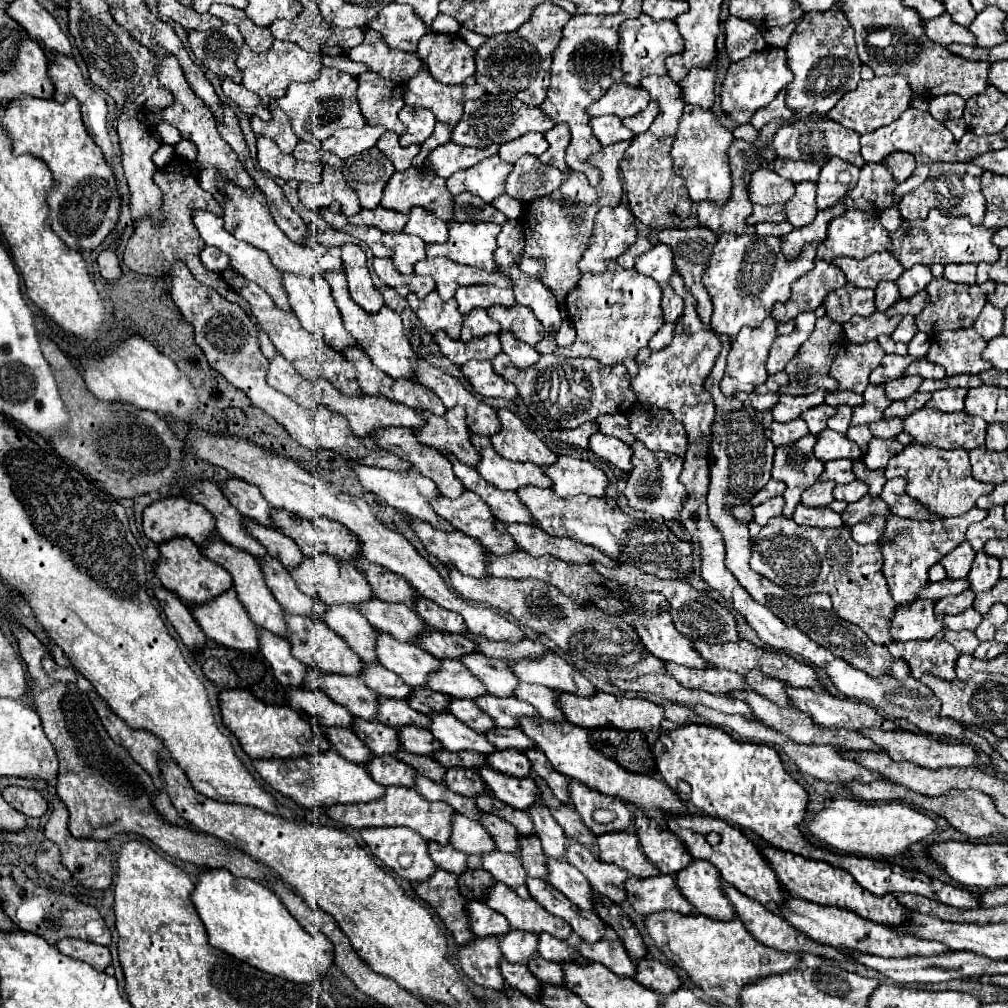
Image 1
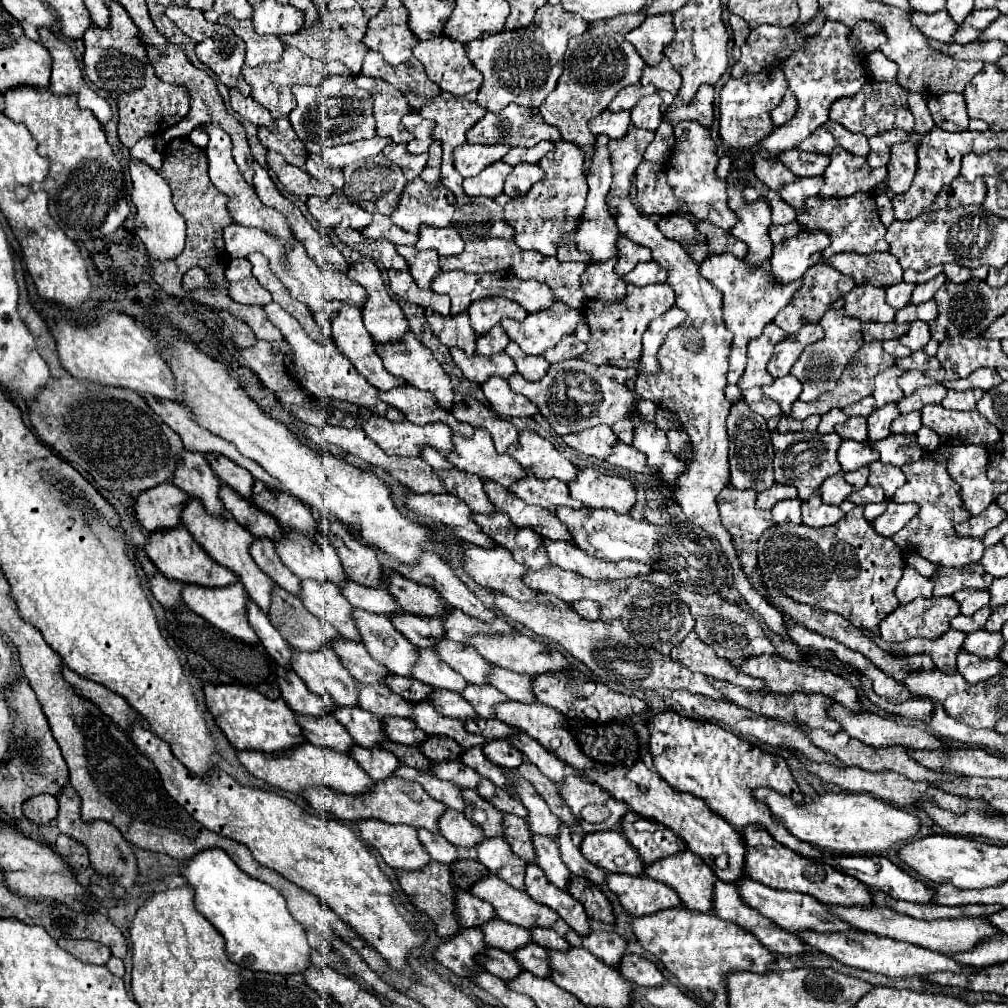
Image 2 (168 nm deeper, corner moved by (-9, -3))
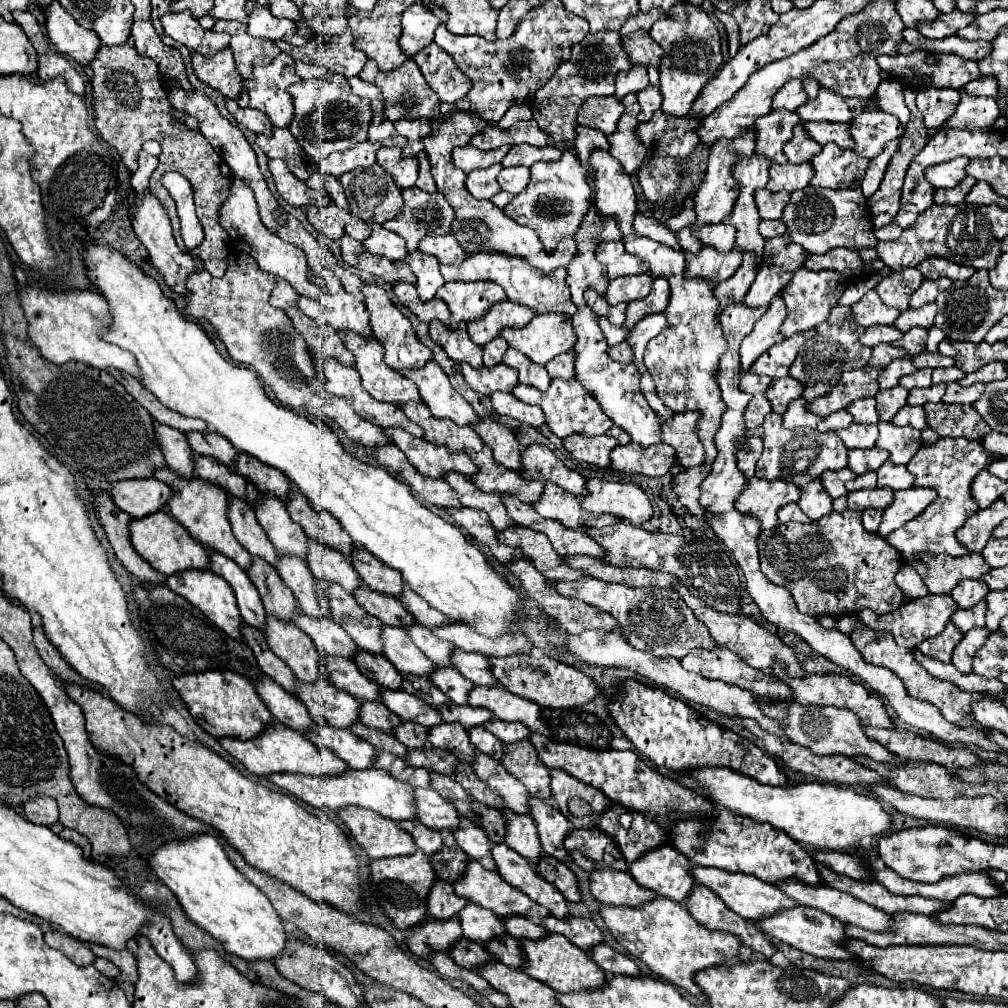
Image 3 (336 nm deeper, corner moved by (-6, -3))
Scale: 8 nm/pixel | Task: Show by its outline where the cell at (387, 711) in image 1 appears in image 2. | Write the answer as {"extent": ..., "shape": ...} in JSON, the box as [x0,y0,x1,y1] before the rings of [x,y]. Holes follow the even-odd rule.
{"extent":[357,684,413,718],"shape":[[[357,684],[359,686],[359,708],[377,714],[379,718],[385,716],[401,716],[411,718],[413,706],[403,698],[397,698],[387,684]]]}

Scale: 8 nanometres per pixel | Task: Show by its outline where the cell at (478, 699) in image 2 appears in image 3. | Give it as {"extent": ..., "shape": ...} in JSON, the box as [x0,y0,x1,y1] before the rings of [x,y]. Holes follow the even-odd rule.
{"extent":[430,666,474,704],"shape":[[[436,666],[434,674],[430,676],[434,686],[438,686],[454,704],[466,704],[468,702],[468,692],[474,688],[474,684],[464,678],[454,666],[442,668]]]}

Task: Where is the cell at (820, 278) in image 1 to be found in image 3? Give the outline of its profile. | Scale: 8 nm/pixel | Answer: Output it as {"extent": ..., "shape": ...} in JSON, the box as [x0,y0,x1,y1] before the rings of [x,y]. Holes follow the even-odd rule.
{"extent":[782,268,848,338],"shape":[[[798,268],[794,278],[790,280],[790,284],[782,290],[782,298],[786,302],[786,308],[788,308],[788,316],[782,324],[782,336],[788,338],[796,332],[804,332],[804,330],[810,330],[810,328],[816,328],[820,322],[824,322],[830,314],[830,308],[834,308],[840,300],[840,296],[844,294],[848,286],[848,280],[836,272],[836,270],[820,270],[820,272],[814,272],[814,270],[806,270],[806,268]]]}

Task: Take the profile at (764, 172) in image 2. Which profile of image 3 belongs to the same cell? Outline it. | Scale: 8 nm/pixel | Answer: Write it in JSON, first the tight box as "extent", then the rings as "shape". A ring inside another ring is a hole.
{"extent":[756,110,800,162],"shape":[[[772,110],[756,122],[756,154],[770,158],[772,162],[788,162],[782,152],[784,144],[790,140],[792,128],[800,122],[794,112]]]}

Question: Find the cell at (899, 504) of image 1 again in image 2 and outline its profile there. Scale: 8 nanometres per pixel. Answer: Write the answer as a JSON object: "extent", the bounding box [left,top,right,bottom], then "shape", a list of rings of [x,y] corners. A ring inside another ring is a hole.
{"extent":[891,458,983,568],"shape":[[[921,458],[917,462],[905,464],[903,474],[907,482],[895,492],[891,498],[893,502],[915,502],[919,506],[919,512],[915,518],[911,518],[897,534],[891,536],[891,540],[903,550],[903,552],[917,552],[919,556],[951,568],[965,568],[969,564],[979,564],[983,556],[983,540],[979,538],[959,538],[953,532],[955,522],[965,522],[969,514],[961,508],[957,482],[951,480],[951,476],[945,470],[945,462],[933,462],[931,458]]]}

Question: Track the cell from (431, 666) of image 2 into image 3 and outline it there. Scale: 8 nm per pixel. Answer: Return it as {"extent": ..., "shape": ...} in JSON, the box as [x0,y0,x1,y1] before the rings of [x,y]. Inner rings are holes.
{"extent":[382,626,434,676],"shape":[[[386,626],[382,630],[382,654],[396,666],[400,674],[430,676],[434,672],[434,662],[430,662],[416,646],[404,628]]]}

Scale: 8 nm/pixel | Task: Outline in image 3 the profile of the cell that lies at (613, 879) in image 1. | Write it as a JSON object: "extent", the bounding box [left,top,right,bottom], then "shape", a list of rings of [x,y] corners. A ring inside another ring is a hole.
{"extent":[528,798,572,862],"shape":[[[530,798],[528,806],[546,856],[554,856],[562,862],[570,860],[568,850],[564,848],[564,838],[572,826],[568,818],[558,808],[552,808],[550,802],[542,802],[540,798]]]}

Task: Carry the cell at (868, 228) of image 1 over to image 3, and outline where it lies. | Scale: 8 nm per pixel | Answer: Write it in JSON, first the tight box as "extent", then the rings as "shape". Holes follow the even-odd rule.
{"extent":[782,184,878,254],"shape":[[[810,184],[790,194],[790,202],[784,208],[782,220],[788,228],[786,232],[790,240],[800,244],[810,254],[826,254],[828,250],[838,246],[858,250],[858,248],[874,248],[878,244],[866,208],[866,198],[860,188],[832,190]]]}

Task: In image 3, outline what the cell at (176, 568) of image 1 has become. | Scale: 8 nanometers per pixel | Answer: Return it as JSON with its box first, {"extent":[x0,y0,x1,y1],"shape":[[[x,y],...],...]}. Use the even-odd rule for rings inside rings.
{"extent":[130,510,210,574],"shape":[[[158,510],[158,514],[150,514],[150,518],[138,518],[138,520],[130,520],[130,542],[134,546],[134,550],[152,566],[156,568],[160,574],[176,574],[182,570],[206,570],[210,568],[208,564],[208,552],[206,548],[196,542],[188,530],[178,524],[170,514],[166,514],[164,510]]]}

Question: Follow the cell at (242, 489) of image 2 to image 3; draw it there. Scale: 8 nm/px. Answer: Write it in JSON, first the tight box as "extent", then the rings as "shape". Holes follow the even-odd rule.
{"extent":[186,432,236,468],"shape":[[[210,432],[210,434],[186,434],[188,442],[190,442],[190,448],[196,452],[196,454],[202,454],[202,456],[214,456],[216,460],[220,460],[222,464],[226,464],[228,468],[234,468],[234,460],[236,460],[236,450],[234,446],[222,438],[220,434],[216,432]]]}

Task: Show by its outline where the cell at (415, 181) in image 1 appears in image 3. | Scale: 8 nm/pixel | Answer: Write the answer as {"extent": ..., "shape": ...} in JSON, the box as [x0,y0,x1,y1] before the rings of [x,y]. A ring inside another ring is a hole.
{"extent":[384,188,454,252],"shape":[[[408,188],[402,190],[402,196],[402,212],[394,220],[384,222],[384,228],[402,236],[406,240],[408,252],[414,252],[424,236],[450,234],[454,210],[444,194],[428,194],[418,188]]]}

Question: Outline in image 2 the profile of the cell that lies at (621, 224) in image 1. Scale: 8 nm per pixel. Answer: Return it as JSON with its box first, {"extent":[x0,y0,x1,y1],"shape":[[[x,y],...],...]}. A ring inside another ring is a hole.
{"extent":[581,258,625,302],"shape":[[[609,258],[609,262],[587,266],[587,270],[581,274],[581,288],[587,298],[613,302],[625,296],[625,280],[623,276],[615,274],[615,262],[615,258]]]}

